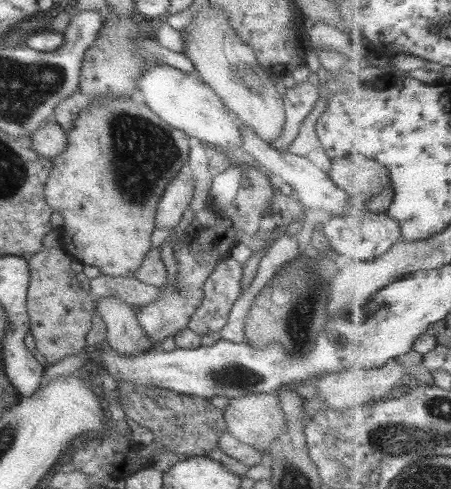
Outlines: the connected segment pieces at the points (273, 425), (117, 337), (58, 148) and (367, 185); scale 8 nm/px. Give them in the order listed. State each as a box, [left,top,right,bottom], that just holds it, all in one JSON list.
[[222,393,286,452],[94,297,159,355],[32,120,66,159],[327,158,389,194]]

